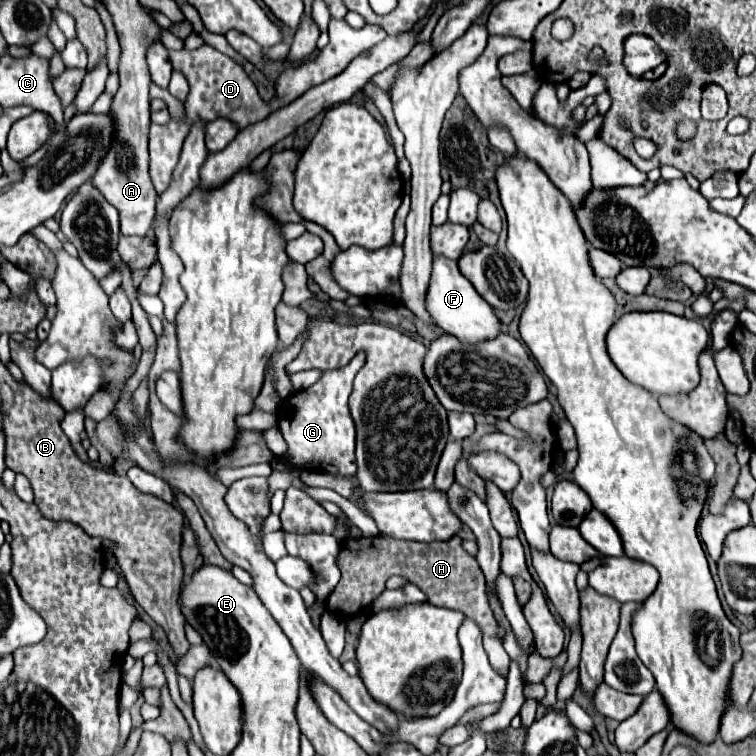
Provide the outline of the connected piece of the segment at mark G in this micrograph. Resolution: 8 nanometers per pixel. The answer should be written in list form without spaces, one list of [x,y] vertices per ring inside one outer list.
[[[358,352],[346,366],[336,370],[326,370],[322,378],[302,392],[290,394],[284,400],[280,410],[280,432],[288,444],[286,454],[282,456],[292,468],[298,470],[324,470],[334,476],[354,476],[356,458],[354,458],[354,422],[348,412],[348,396],[352,392],[352,380],[358,370],[364,366],[364,352]]]

